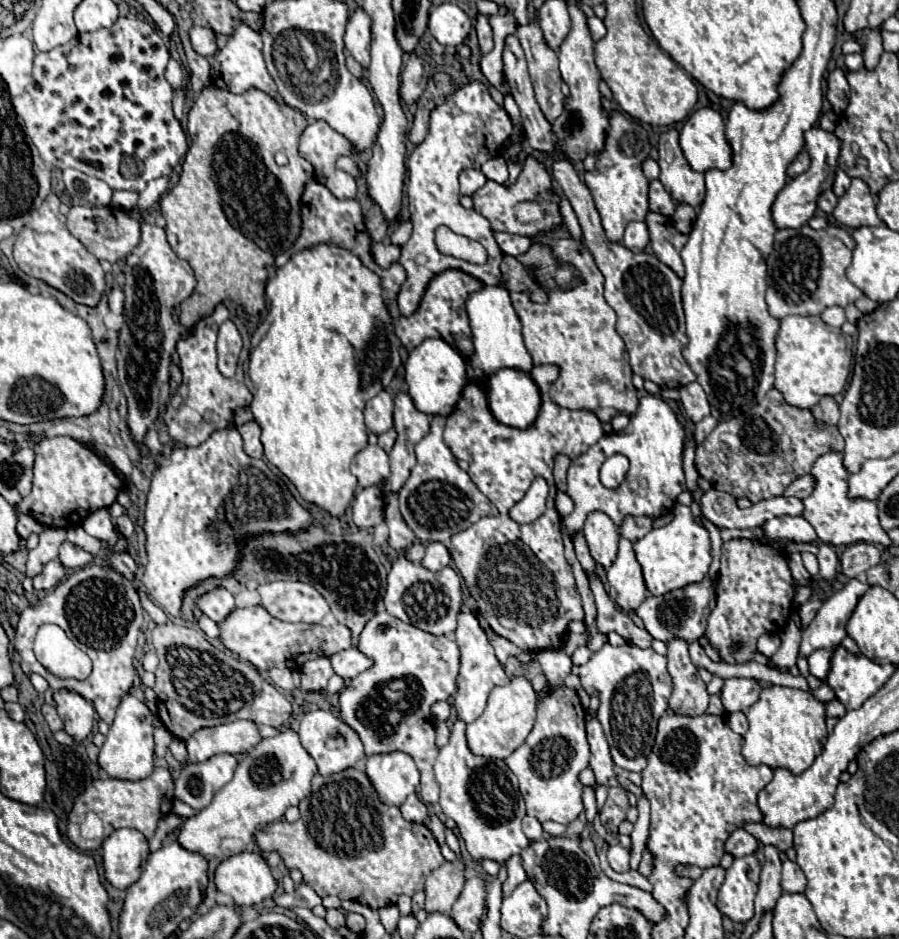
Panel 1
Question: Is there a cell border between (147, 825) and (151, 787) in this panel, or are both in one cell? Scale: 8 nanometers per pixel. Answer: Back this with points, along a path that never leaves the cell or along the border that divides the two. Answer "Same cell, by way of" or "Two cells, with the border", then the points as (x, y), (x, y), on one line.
Same cell, by way of (155, 806)

